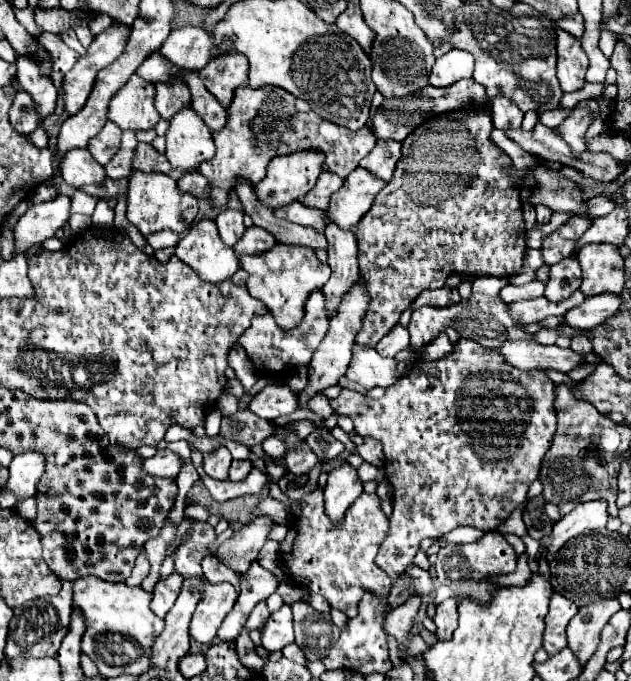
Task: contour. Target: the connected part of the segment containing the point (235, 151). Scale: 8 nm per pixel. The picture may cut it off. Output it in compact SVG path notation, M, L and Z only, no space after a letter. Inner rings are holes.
M243 86L243 90L235 92L225 128L213 134L217 154L199 166L199 172L209 180L209 200L213 208L227 206L223 204L225 196L233 192L239 178L253 184L265 178L265 168L269 160L275 158L275 146L279 146L287 118L295 112L295 96L287 94L285 90L275 90L275 86L263 86L263 90Z

